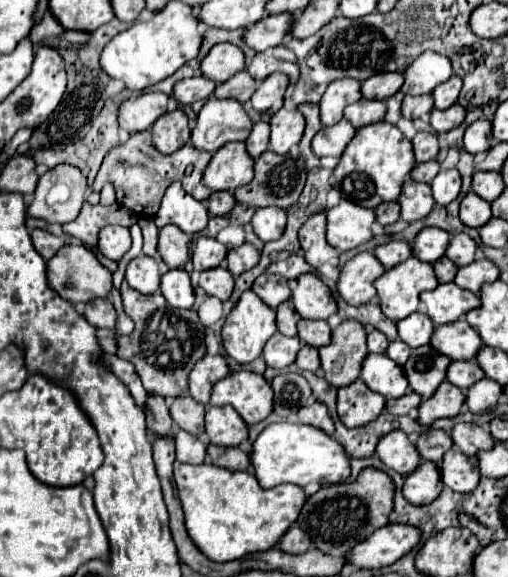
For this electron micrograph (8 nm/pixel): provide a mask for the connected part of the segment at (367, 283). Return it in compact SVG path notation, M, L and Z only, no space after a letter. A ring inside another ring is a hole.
M364 251L354 255L340 271L338 277L338 293L348 305L364 305L370 299L376 297L374 281L384 273L386 269L380 265L380 261Z

